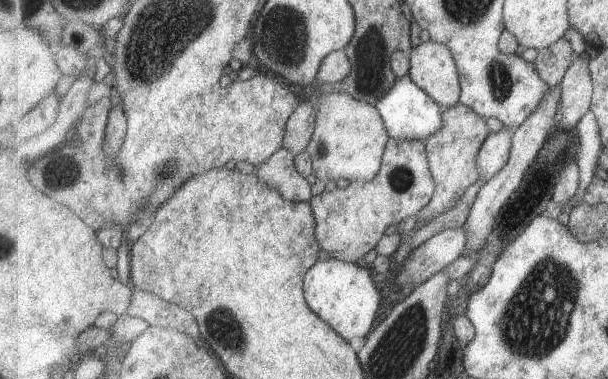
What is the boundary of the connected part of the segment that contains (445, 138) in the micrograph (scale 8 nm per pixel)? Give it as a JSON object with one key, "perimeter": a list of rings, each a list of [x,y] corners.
{"perimeter":[[[460,102],[448,108],[444,120],[445,126],[435,136],[429,136],[429,140],[424,140],[425,148],[429,152],[429,166],[436,181],[433,200],[416,215],[425,225],[439,218],[441,214],[453,210],[461,200],[461,196],[465,196],[468,188],[480,179],[481,172],[477,170],[477,156],[485,140],[492,133],[488,119]]]}

